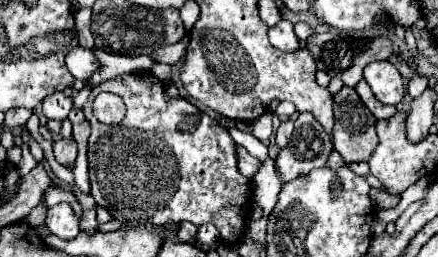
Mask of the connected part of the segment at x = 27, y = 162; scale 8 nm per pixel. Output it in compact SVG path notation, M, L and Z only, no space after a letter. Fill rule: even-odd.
M27 129L22 132L22 158L17 165L18 172L21 177L27 175L37 164L29 149L29 140L31 138L32 136L29 134Z

